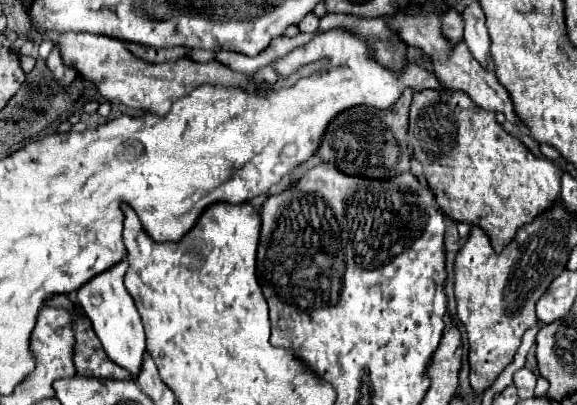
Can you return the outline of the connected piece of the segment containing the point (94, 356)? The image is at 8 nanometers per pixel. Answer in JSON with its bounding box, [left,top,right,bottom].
[72,310,136,380]

